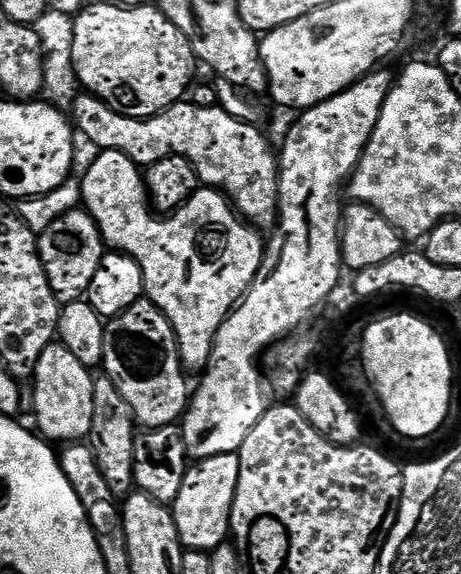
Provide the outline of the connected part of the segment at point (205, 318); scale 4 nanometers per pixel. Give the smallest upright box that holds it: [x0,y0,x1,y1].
[80,150,264,372]

